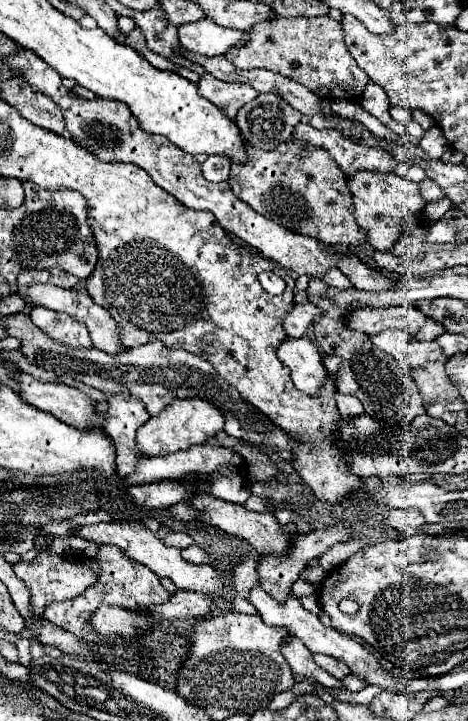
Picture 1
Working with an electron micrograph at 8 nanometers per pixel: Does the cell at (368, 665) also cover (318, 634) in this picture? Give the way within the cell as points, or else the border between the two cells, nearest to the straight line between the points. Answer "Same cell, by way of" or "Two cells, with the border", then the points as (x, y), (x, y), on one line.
Same cell, by way of (318, 635)

